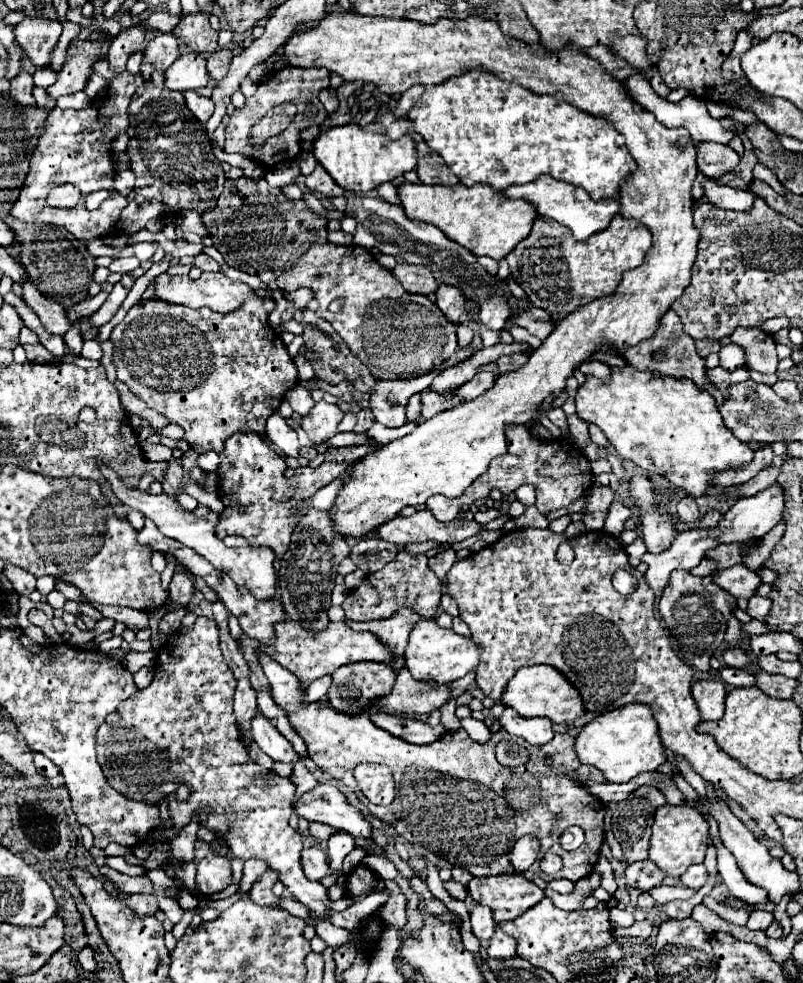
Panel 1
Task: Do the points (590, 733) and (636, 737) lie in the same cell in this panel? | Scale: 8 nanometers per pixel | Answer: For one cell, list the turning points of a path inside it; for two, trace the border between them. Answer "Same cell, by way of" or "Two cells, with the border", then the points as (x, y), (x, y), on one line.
Same cell, by way of (627, 748)

